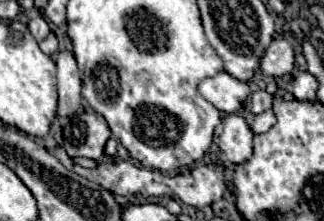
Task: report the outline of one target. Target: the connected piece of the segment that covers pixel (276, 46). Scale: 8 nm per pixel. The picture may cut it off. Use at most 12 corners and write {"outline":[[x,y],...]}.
{"outline":[[274,39],[260,69],[268,77],[284,77],[294,69],[294,49]]}

